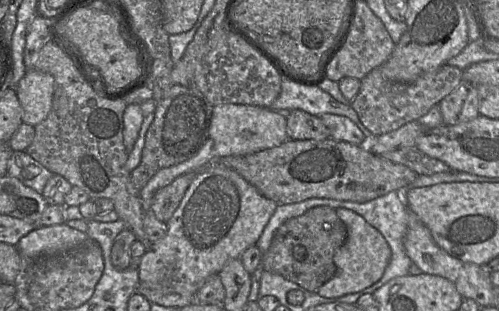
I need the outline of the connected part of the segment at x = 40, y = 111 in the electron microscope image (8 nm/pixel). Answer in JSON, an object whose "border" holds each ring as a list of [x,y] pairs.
{"border":[[[29,69],[16,86],[16,92],[23,109],[23,122],[36,126],[51,111],[54,78],[37,69]]]}

